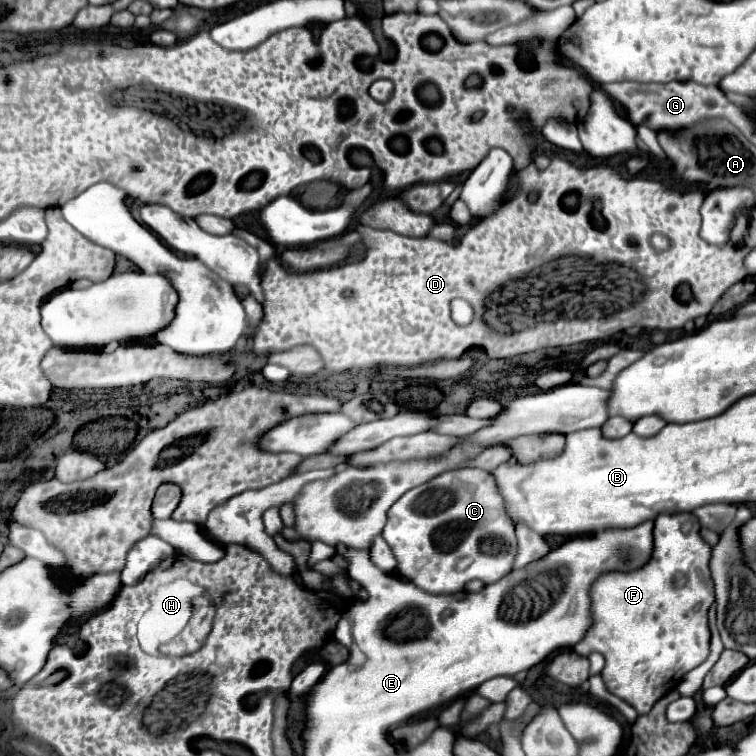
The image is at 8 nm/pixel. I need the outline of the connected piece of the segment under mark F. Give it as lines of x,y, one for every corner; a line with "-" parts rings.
692,513
660,515
654,531
654,555
648,565
632,573
604,573
594,583
592,615
594,625
586,637
574,647
581,656
598,651
606,659
602,679
606,689
630,703
638,715
650,713
652,705
662,699
690,669
698,667
710,653
710,631
708,631
708,609
714,603
714,585
710,579
710,551
712,547
700,535
700,523

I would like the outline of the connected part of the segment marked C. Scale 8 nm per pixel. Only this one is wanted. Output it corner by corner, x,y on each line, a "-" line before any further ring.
482,469
444,471
442,475
406,491
388,511
384,539
396,555
398,573
430,593
456,593
472,579
494,583
514,569
514,555
518,553
514,521
506,515
504,499
494,477

